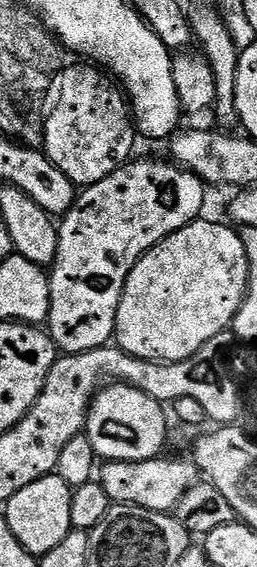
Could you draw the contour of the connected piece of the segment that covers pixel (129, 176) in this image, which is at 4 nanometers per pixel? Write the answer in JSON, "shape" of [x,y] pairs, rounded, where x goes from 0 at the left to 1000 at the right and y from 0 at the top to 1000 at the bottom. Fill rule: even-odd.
{"shape":[[[529,282],[471,289],[428,314],[350,326],[300,344],[280,369],[249,376],[226,395],[226,448],[195,469],[195,554],[179,566],[202,605],[237,623],[346,621],[409,612],[447,594],[451,556],[482,501],[514,471],[607,430],[661,413],[708,406],[782,379],[802,326],[778,312],[681,286]]]}

